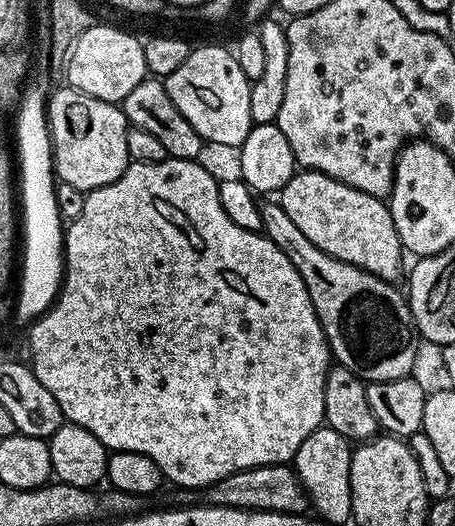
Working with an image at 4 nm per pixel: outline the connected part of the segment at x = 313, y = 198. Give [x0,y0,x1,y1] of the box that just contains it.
[278,170,406,281]

